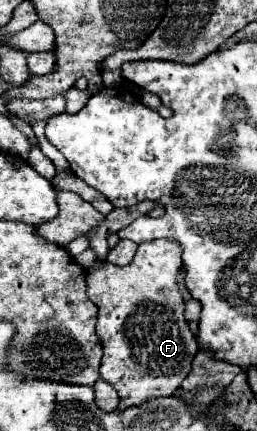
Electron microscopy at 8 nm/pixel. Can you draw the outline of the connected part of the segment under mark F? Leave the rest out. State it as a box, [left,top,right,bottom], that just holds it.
[87,239,199,409]

